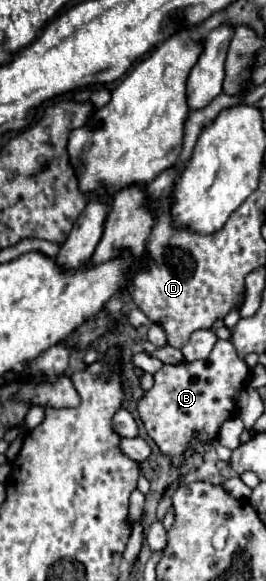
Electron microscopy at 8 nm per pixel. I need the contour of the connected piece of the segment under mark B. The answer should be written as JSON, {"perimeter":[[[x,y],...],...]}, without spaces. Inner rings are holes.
{"perimeter":[[[226,339],[216,341],[216,345],[212,347],[206,361],[182,361],[182,363],[176,363],[176,365],[164,365],[160,371],[154,373],[152,389],[146,391],[142,395],[142,399],[138,401],[138,415],[144,423],[148,437],[160,447],[164,457],[172,459],[172,465],[180,467],[184,463],[184,453],[188,449],[192,449],[194,439],[208,443],[208,441],[214,441],[218,437],[220,425],[226,419],[236,415],[236,401],[234,399],[236,399],[236,393],[242,387],[246,387],[248,373],[250,373],[250,367],[246,365],[244,359],[238,357],[234,345]]]}

